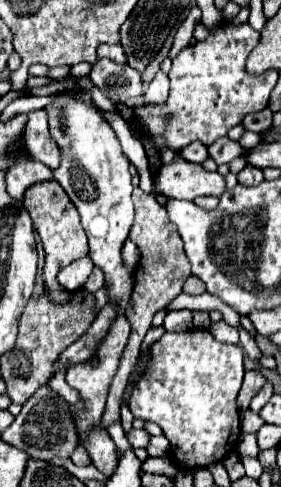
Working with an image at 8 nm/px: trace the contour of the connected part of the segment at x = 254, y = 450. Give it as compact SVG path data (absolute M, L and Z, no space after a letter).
M241 433L241 439L237 443L237 451L243 457L257 457L259 455L257 437L255 435L249 435L249 433Z

